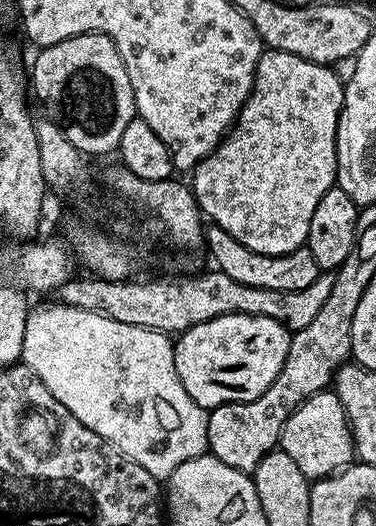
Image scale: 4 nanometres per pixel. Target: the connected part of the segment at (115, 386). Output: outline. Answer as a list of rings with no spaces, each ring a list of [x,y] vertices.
[[[51,302],[45,308],[33,307],[28,313],[22,364],[50,390],[58,403],[63,404],[78,422],[94,430],[126,458],[138,462],[142,470],[150,470],[157,478],[167,478],[184,460],[208,452],[208,412],[182,386],[174,366],[174,340],[167,332],[142,326],[126,326],[102,314],[90,314],[78,306]]]

